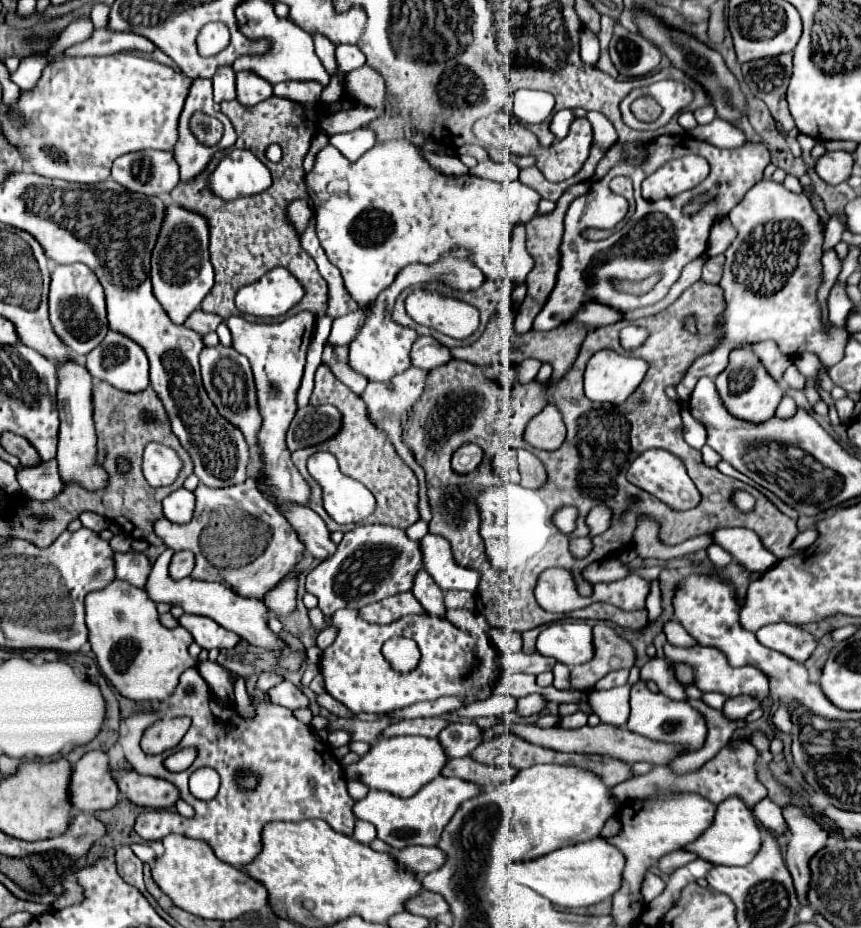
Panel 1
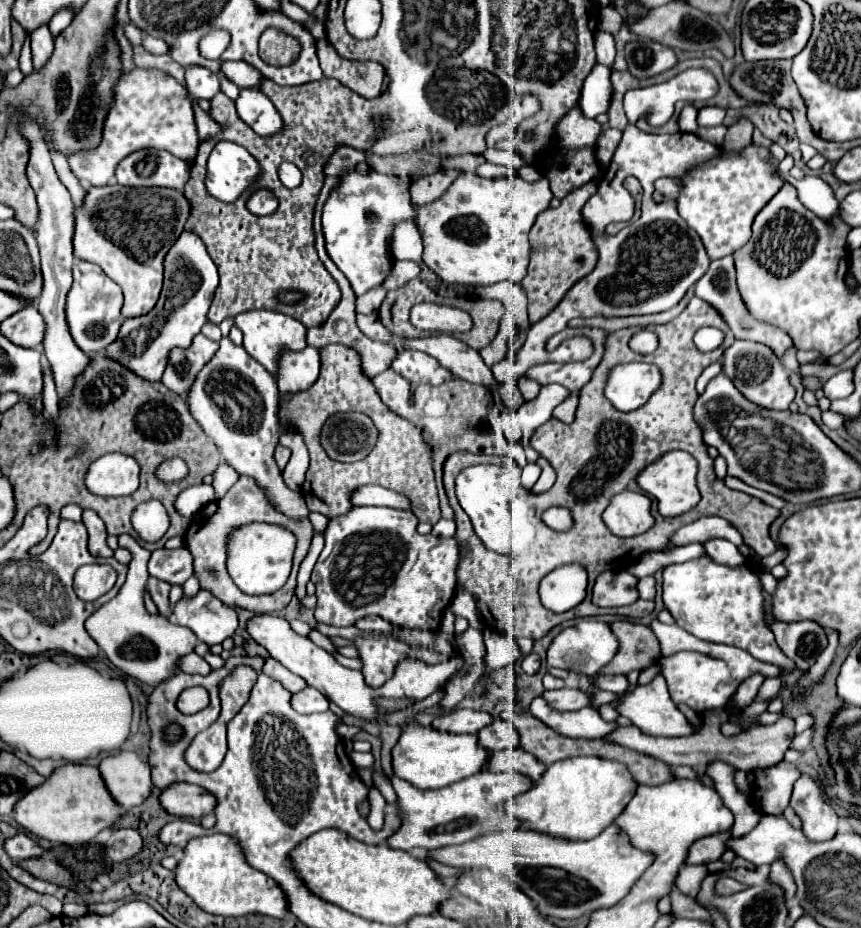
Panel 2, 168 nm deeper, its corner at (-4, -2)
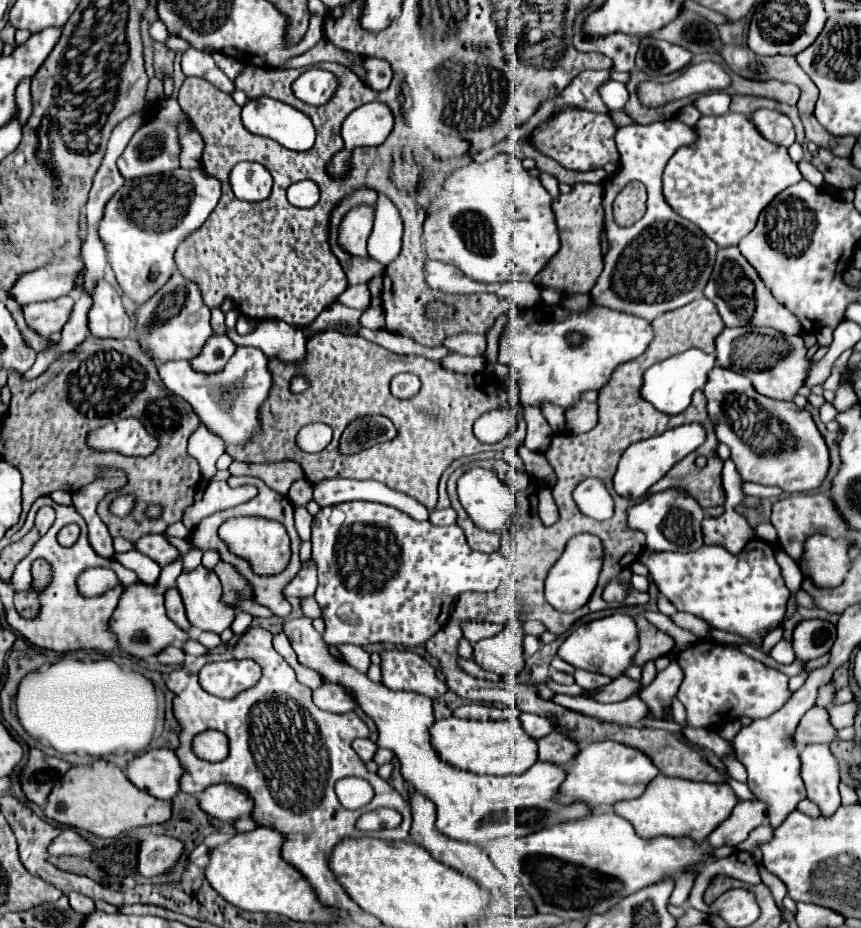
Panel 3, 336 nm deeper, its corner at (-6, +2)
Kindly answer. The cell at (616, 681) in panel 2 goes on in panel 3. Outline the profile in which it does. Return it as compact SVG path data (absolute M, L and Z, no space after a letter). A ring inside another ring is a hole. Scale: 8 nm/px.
M576 670L574 672L574 678L576 678L576 684L580 688L584 688L584 690L606 686L612 680L610 676L604 676L604 674L598 674L598 672L588 672L588 670Z

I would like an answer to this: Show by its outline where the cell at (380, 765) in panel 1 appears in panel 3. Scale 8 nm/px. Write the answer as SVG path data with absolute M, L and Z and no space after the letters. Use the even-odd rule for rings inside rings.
M450 716L430 726L430 744L440 756L440 760L444 760L448 766L472 774L522 774L538 760L536 740L522 730L518 720L474 722Z

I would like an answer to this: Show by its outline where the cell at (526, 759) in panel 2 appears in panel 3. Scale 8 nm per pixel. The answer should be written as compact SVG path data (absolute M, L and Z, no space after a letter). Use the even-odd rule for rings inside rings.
M550 732L548 736L538 740L540 762L550 762L564 768L574 758L574 752L578 752L578 746L572 740L566 740L566 736L562 736L560 732Z

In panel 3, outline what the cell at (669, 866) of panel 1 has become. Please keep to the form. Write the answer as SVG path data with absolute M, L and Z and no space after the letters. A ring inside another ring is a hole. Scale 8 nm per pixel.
M740 800L734 808L734 814L730 814L728 820L724 820L710 836L708 844L710 848L720 848L720 846L738 846L744 842L756 826L760 826L766 818L766 806L762 802L746 802Z

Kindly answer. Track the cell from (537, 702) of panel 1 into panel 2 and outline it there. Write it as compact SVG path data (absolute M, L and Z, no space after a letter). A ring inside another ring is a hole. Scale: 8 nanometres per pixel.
M572 688L544 692L544 698L548 700L548 704L552 704L554 710L580 710L590 706L590 694Z

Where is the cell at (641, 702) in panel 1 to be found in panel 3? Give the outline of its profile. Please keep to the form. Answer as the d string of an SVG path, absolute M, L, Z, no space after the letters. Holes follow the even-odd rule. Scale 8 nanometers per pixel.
M672 658L670 666L658 672L654 682L640 692L640 698L648 706L648 714L652 718L666 720L672 714L672 700L676 698L680 682L682 682L682 670L678 668L676 658Z

